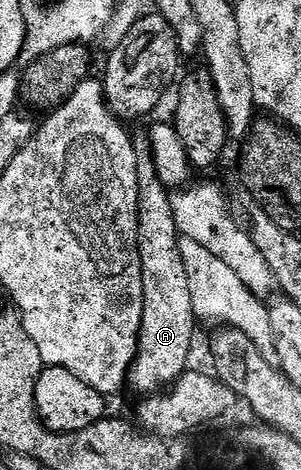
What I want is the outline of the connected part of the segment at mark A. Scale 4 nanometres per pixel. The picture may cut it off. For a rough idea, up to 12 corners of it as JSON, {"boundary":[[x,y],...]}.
{"boundary":[[134,135],[143,322],[128,383],[190,367],[195,315],[170,189]]}

